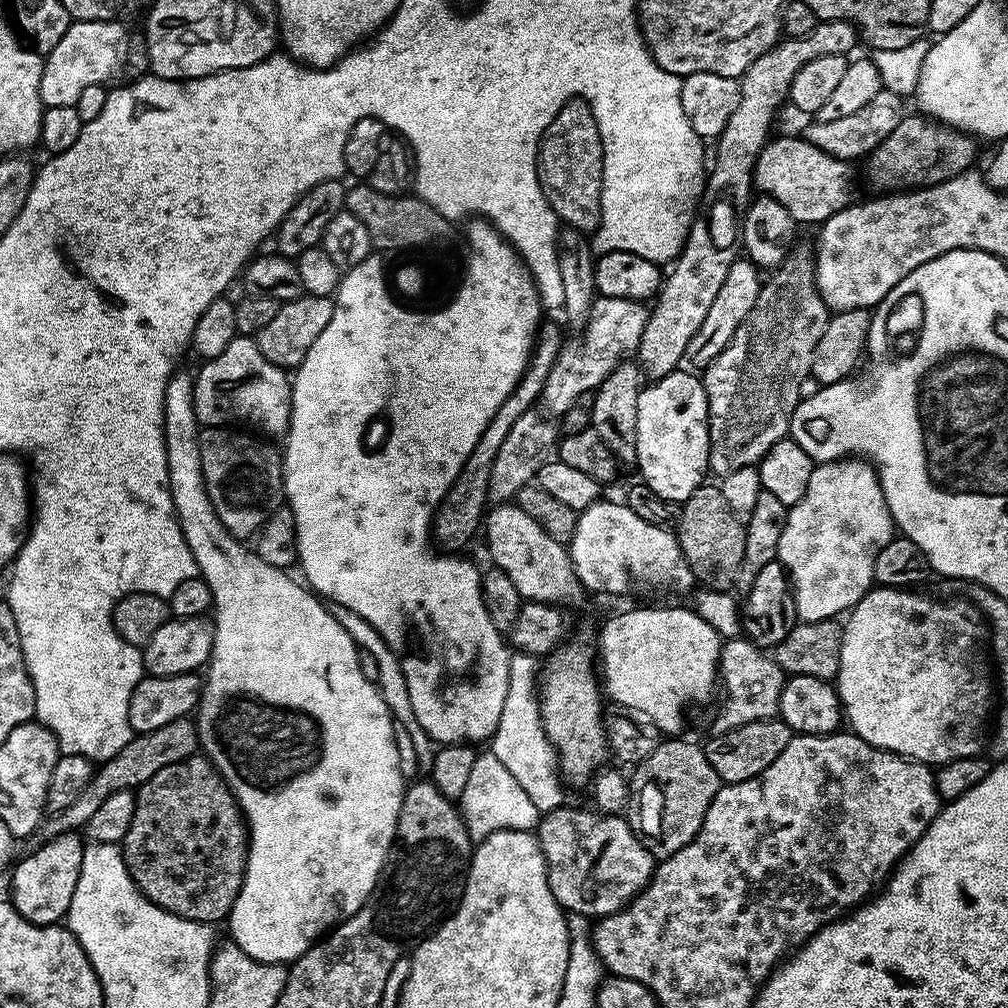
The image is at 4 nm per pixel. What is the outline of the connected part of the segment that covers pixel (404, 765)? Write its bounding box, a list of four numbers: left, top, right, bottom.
[335,607,442,780]

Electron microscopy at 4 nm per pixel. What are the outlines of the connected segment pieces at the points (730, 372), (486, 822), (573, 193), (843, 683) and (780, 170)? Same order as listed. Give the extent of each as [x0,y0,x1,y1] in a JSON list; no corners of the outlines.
[[703,248,830,477],[460,750,541,842],[536,99,604,233],[834,587,982,766],[754,136,853,226]]

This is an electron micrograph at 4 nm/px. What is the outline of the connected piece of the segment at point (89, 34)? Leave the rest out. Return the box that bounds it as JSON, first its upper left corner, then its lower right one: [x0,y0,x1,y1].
[40,19,124,108]

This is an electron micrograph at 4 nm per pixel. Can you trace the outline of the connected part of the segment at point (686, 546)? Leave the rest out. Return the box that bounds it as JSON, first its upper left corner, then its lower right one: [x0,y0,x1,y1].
[674,483,746,592]

